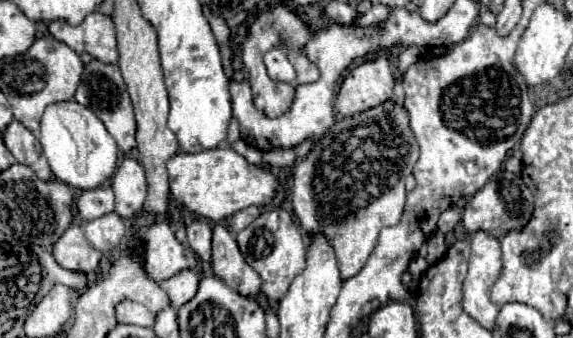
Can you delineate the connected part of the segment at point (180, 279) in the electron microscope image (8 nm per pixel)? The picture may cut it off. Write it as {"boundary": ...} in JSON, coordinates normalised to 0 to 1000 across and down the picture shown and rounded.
{"boundary":[[[316,799],[312,811],[284,828],[277,846],[291,864],[298,899],[312,911],[340,876],[340,858],[347,846],[347,817],[340,799]]]}

